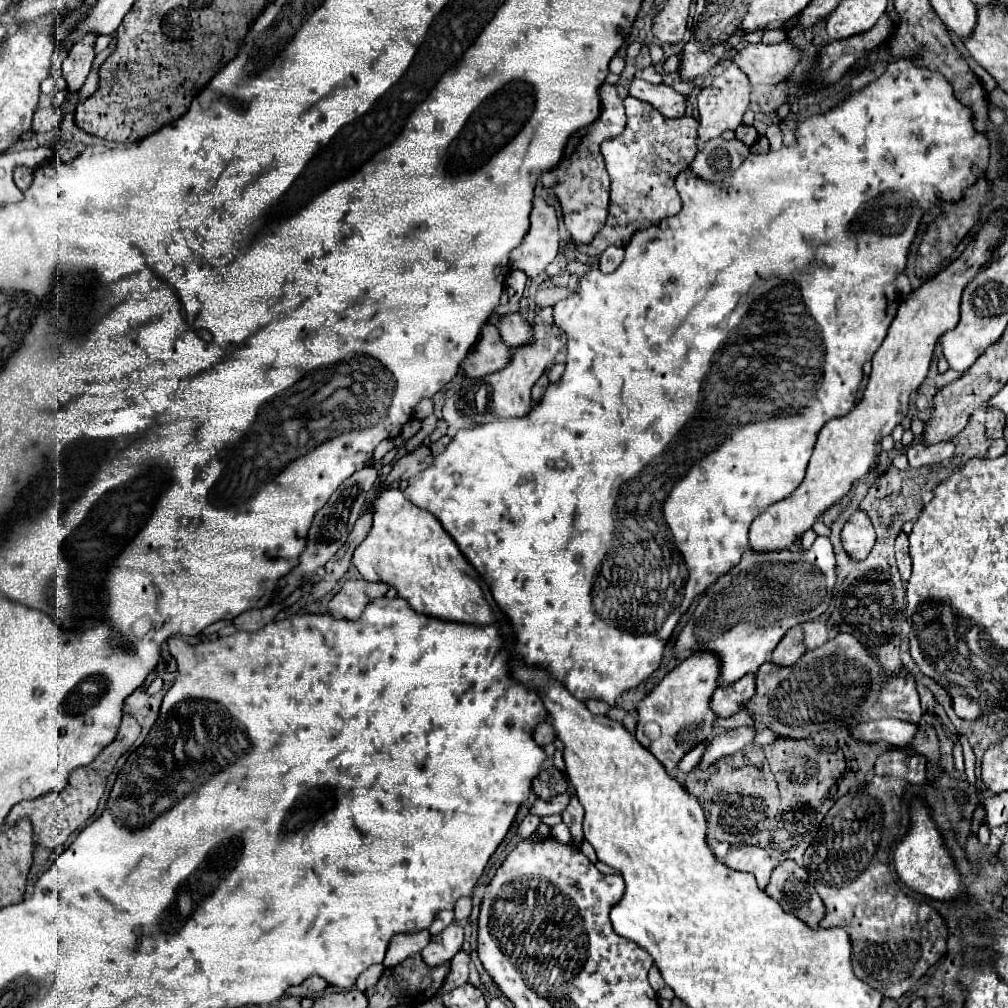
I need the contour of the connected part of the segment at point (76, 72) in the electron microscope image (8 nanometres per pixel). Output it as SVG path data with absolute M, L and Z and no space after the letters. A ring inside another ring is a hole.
M88 35L86 39L78 41L64 59L64 77L68 81L68 97L74 95L86 81L92 61L94 61L94 41L96 37Z

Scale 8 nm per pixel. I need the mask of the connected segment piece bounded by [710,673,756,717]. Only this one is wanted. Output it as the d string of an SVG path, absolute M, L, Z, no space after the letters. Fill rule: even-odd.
M754 673L744 675L742 679L738 679L732 685L726 687L718 687L712 695L712 709L718 717L730 717L734 713L738 713L740 709L744 709L746 701L752 699L756 691L756 683L754 683Z

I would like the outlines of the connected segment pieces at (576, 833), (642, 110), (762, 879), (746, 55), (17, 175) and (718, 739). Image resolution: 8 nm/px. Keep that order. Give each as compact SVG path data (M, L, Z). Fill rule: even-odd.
M576 795L572 797L570 805L568 805L566 811L562 813L562 819L564 819L564 823L568 825L570 835L572 835L572 839L570 839L568 845L570 845L572 849L580 849L580 847L582 847L582 841L584 841L584 833L582 833L584 807L578 803L578 797L576 797Z
M630 95L624 99L624 107L626 127L622 135L606 139L600 145L612 187L608 219L592 241L598 251L604 251L610 245L626 247L638 229L656 225L664 217L676 215L680 211L680 195L674 187L676 175L686 169L698 153L698 121L694 117L666 119L658 109L650 107L650 103L642 103Z
M748 845L748 847L742 847L742 849L734 849L722 861L728 867L732 867L732 869L754 873L760 889L766 887L772 869L775 869L780 864L778 860L772 858L762 847L754 847L754 845Z
M782 41L776 45L746 43L732 57L732 61L740 65L740 69L750 77L750 81L762 85L784 83L790 71L800 63L800 59L802 49L792 45L790 41Z
M22 165L16 167L16 169L14 169L14 181L16 181L18 189L26 191L26 187L30 187L30 183L32 183L32 175L34 175L34 169L22 167Z
M738 727L738 729L728 729L728 731L716 735L712 739L712 743L708 743L708 747L706 747L700 769L706 769L710 763L714 763L716 759L720 759L724 755L732 755L732 753L752 745L754 735L756 735L756 727Z

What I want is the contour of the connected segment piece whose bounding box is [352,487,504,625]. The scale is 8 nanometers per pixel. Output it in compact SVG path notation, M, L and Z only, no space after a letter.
M386 487L376 493L376 497L370 501L372 511L372 527L366 535L366 539L356 547L354 551L354 565L358 573L366 581L384 581L392 587L396 587L398 595L404 597L410 607L418 613L426 613L438 619L446 621L458 621L458 623L476 623L476 625L488 625L498 619L504 619L498 611L498 605L494 603L488 585L484 579L474 571L474 567L466 561L466 557L460 553L454 539L442 529L438 519L428 513L426 509L414 507L408 499L404 499L402 491L396 487Z

